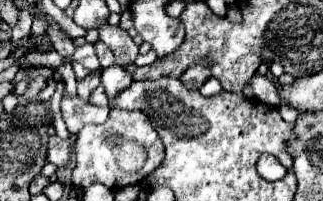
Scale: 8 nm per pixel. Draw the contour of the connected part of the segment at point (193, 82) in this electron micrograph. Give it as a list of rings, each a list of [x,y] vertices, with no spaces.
[[[197,65],[197,67],[189,67],[179,79],[183,81],[183,85],[187,89],[199,89],[205,83],[205,79],[209,79],[209,77],[211,77],[209,67],[207,65]]]

